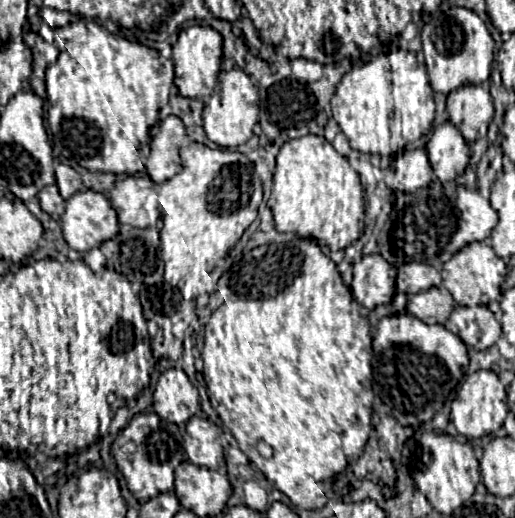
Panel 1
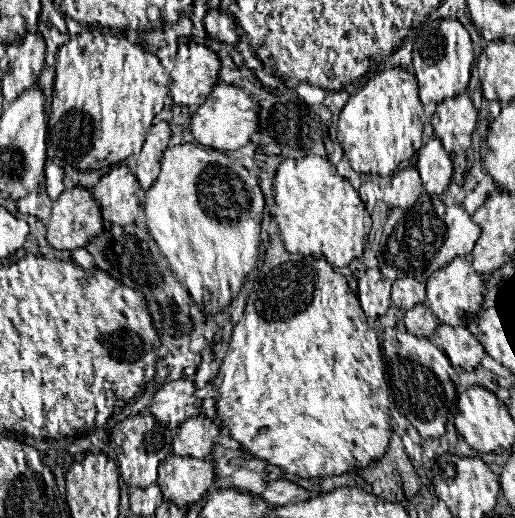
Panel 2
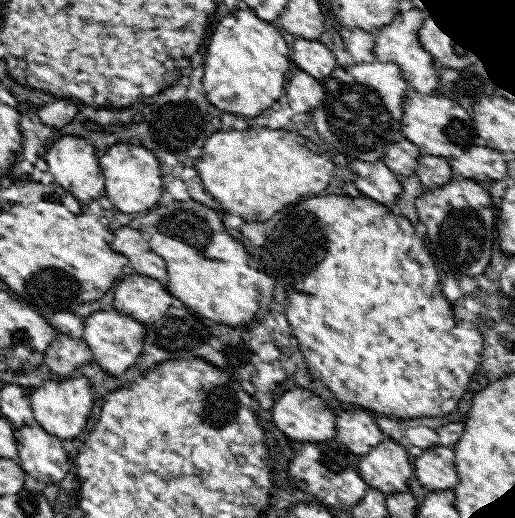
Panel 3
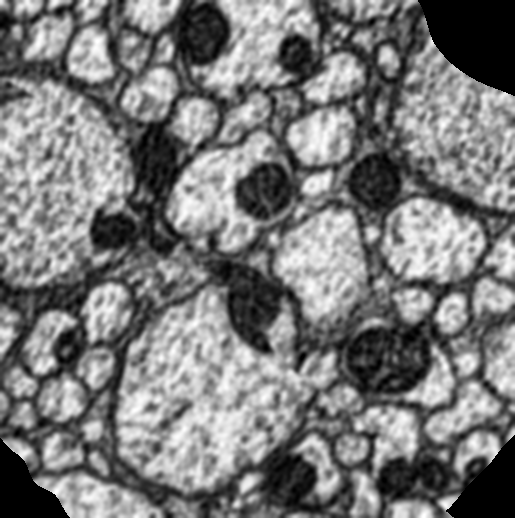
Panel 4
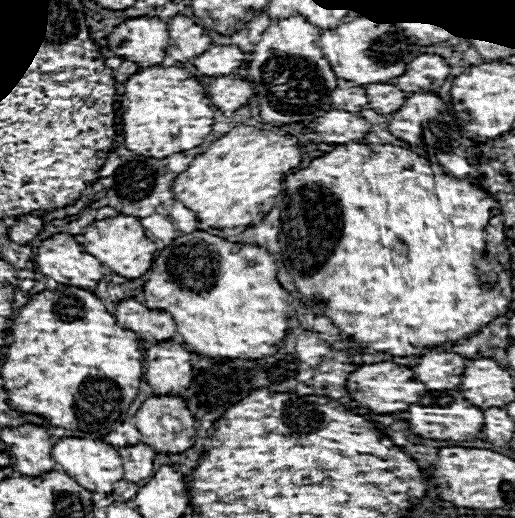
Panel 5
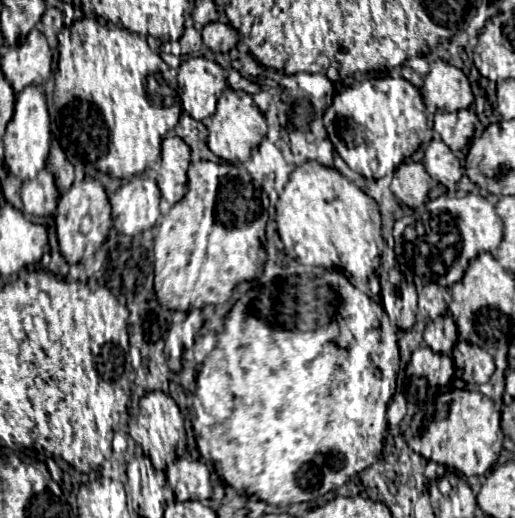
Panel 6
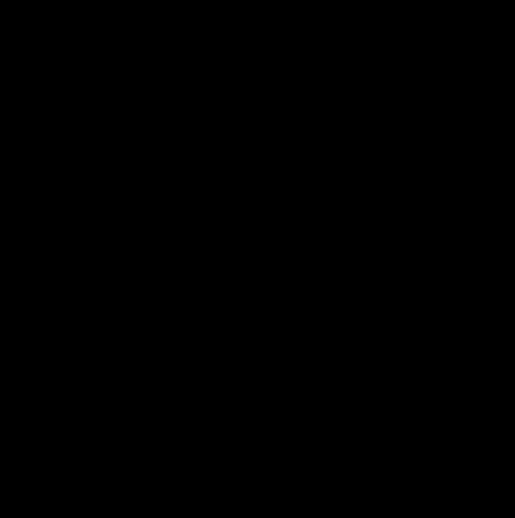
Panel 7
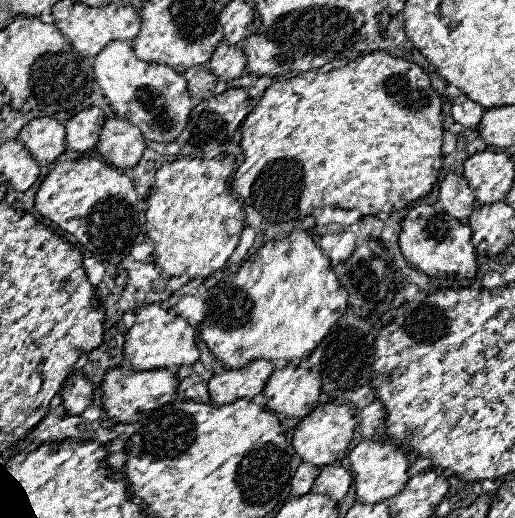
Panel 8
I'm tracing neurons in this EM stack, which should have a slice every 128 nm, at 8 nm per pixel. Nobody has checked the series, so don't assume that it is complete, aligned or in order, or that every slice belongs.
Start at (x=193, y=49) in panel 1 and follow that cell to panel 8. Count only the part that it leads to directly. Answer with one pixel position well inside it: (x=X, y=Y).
(x=126, y=393)

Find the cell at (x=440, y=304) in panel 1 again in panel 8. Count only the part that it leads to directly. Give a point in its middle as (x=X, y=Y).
(x=228, y=62)

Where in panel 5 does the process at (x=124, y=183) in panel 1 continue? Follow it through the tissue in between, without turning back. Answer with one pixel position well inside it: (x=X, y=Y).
(x=170, y=368)

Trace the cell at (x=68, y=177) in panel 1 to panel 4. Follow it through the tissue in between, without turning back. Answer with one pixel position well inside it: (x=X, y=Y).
(x=165, y=46)

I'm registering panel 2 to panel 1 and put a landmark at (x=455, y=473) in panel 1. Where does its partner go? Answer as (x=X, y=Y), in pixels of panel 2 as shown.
(x=476, y=482)

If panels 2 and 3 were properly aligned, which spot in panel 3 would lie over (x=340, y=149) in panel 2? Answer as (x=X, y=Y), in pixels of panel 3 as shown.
(x=223, y=109)

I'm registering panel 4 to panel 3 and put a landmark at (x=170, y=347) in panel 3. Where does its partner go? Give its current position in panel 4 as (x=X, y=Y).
(x=147, y=148)

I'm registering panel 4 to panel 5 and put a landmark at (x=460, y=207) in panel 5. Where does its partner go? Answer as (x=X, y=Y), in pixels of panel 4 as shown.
(x=213, y=464)

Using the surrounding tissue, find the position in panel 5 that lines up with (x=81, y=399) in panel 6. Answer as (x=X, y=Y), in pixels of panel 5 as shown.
(x=339, y=461)

